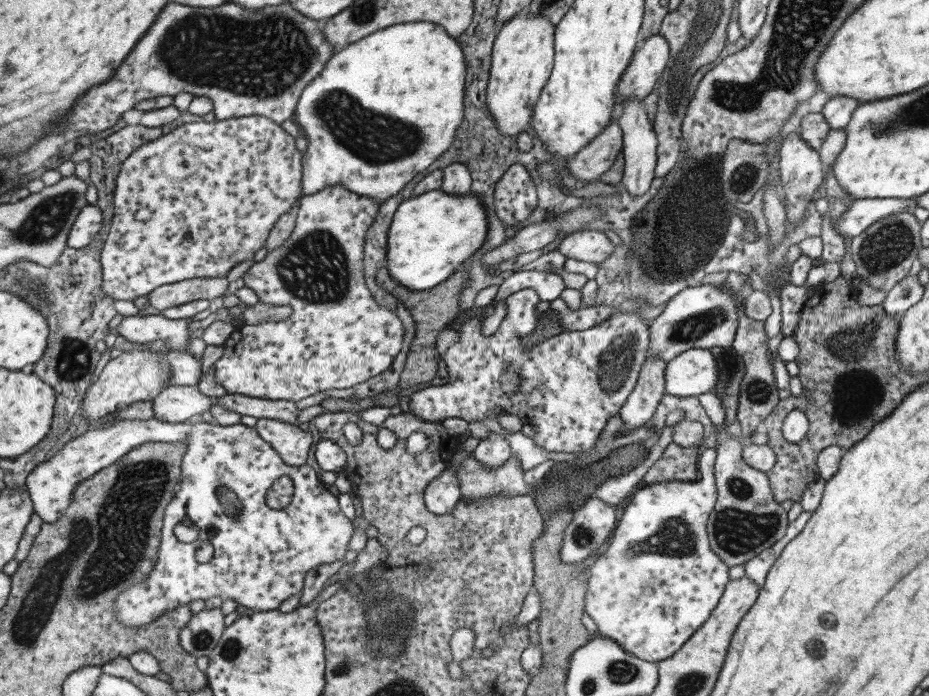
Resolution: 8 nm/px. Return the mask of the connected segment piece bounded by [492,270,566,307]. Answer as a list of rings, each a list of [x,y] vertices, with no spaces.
[[[520,270],[504,279],[492,306],[496,307],[500,301],[504,301],[511,294],[525,289],[532,289],[538,293],[540,301],[551,303],[561,296],[566,285],[562,276],[554,272]]]

